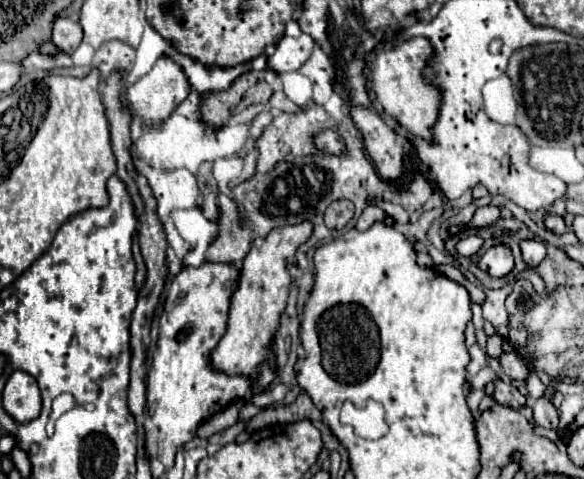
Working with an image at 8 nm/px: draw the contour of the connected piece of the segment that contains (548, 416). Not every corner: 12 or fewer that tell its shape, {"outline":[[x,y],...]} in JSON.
{"outline":[[547,397],[533,405],[537,425],[557,429],[559,415]]}

